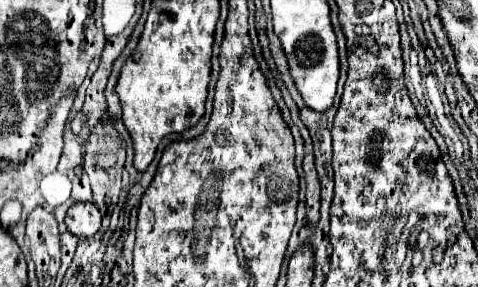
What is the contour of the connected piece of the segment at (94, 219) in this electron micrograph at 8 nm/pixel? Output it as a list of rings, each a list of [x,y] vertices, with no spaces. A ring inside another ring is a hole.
[[[91,201],[73,203],[65,215],[65,225],[75,237],[89,239],[101,227],[101,213]]]

